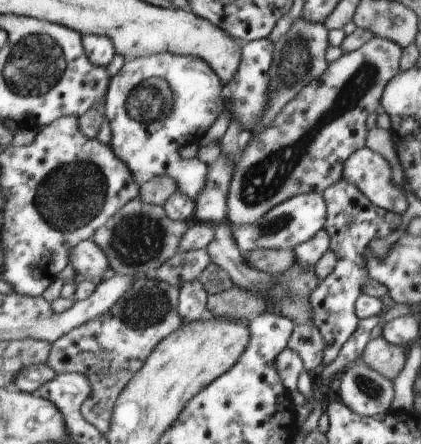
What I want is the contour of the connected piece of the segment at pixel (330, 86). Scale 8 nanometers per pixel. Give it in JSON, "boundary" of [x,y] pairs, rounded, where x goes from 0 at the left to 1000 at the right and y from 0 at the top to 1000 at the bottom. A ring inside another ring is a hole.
{"boundary":[[[888,81],[881,92],[874,92],[860,108],[848,115],[815,119],[815,124],[798,133],[793,140],[784,140],[772,164],[765,171],[739,187],[732,187],[710,209],[705,218],[698,218],[663,255],[660,266],[651,268],[651,275],[627,297],[615,297],[608,306],[596,306],[591,318],[580,327],[575,345],[570,345],[568,367],[556,374],[553,399],[539,441],[539,482],[542,502],[551,509],[589,509],[613,500],[622,489],[632,486],[656,462],[691,448],[710,437],[732,437],[739,432],[753,432],[765,437],[789,414],[800,412],[815,399],[815,378],[819,365],[838,349],[848,338],[869,331],[874,286],[869,275],[874,261],[888,255],[898,239],[905,236],[905,221],[917,198],[917,191],[948,164],[948,144],[957,110],[950,101],[926,92],[926,88],[903,86]]]}

